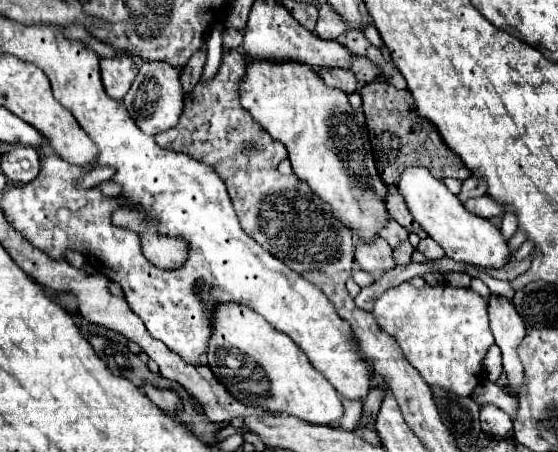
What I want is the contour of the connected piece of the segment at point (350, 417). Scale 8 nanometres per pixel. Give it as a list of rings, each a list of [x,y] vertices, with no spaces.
[[[342,399],[342,403],[344,403],[344,417],[342,417],[340,423],[336,423],[332,427],[344,427],[344,429],[350,431],[360,419],[362,401],[358,401],[358,399]]]

